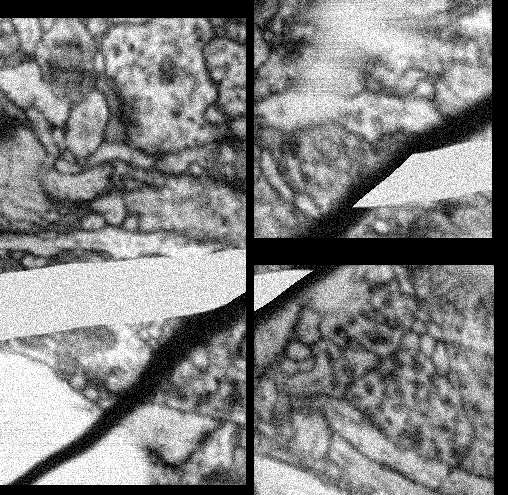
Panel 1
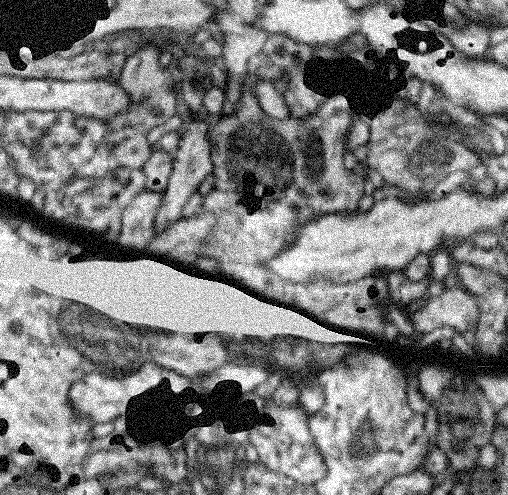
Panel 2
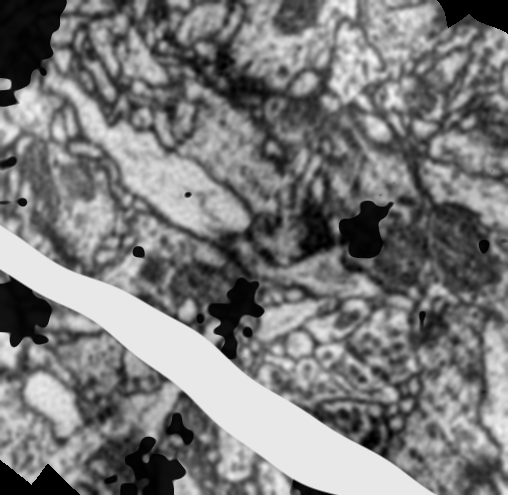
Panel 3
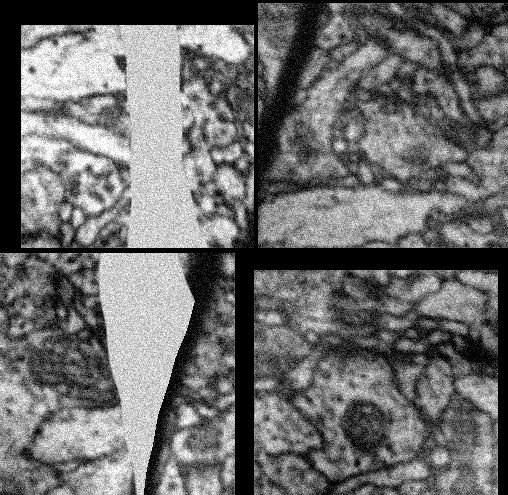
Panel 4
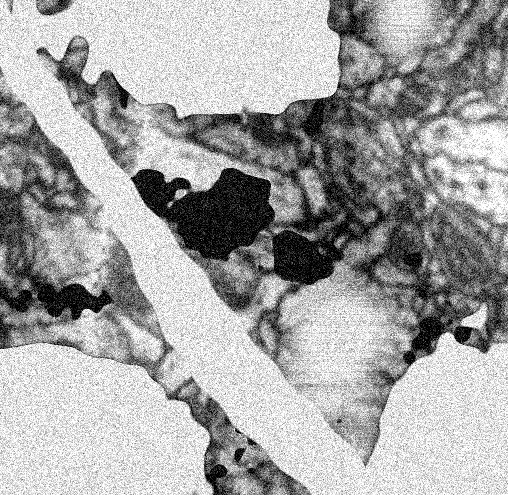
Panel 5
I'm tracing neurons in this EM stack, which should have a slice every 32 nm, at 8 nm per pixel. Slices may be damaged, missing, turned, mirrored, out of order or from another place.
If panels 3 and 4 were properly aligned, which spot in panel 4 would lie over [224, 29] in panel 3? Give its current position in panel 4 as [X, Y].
[411, 382]

